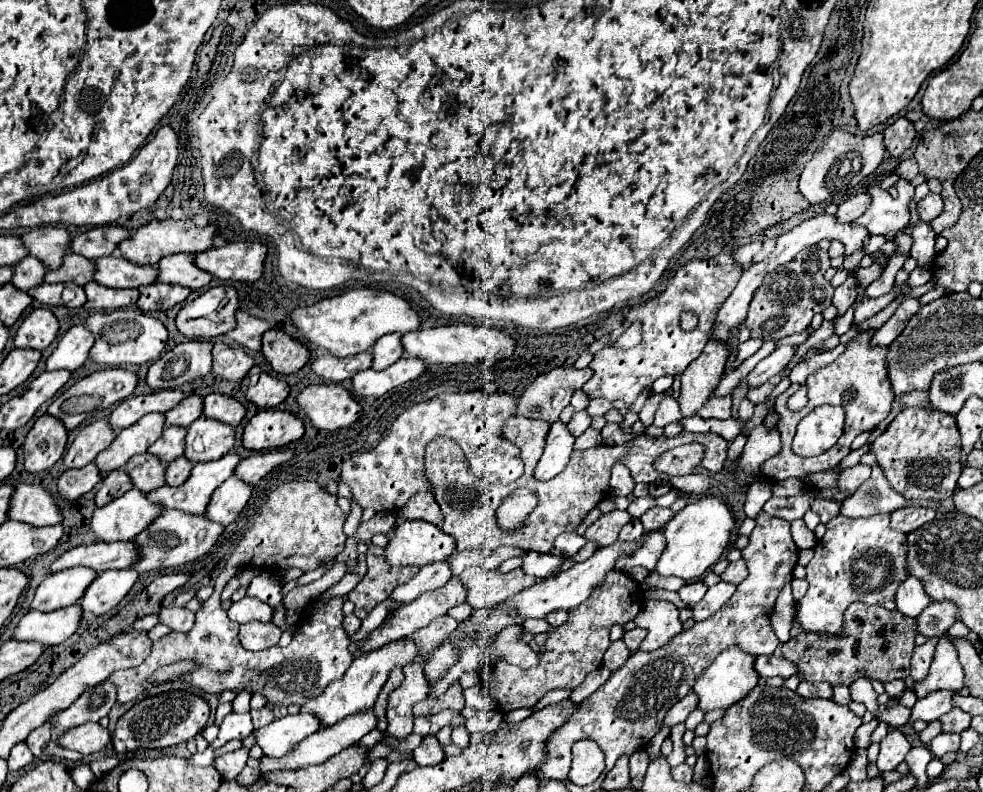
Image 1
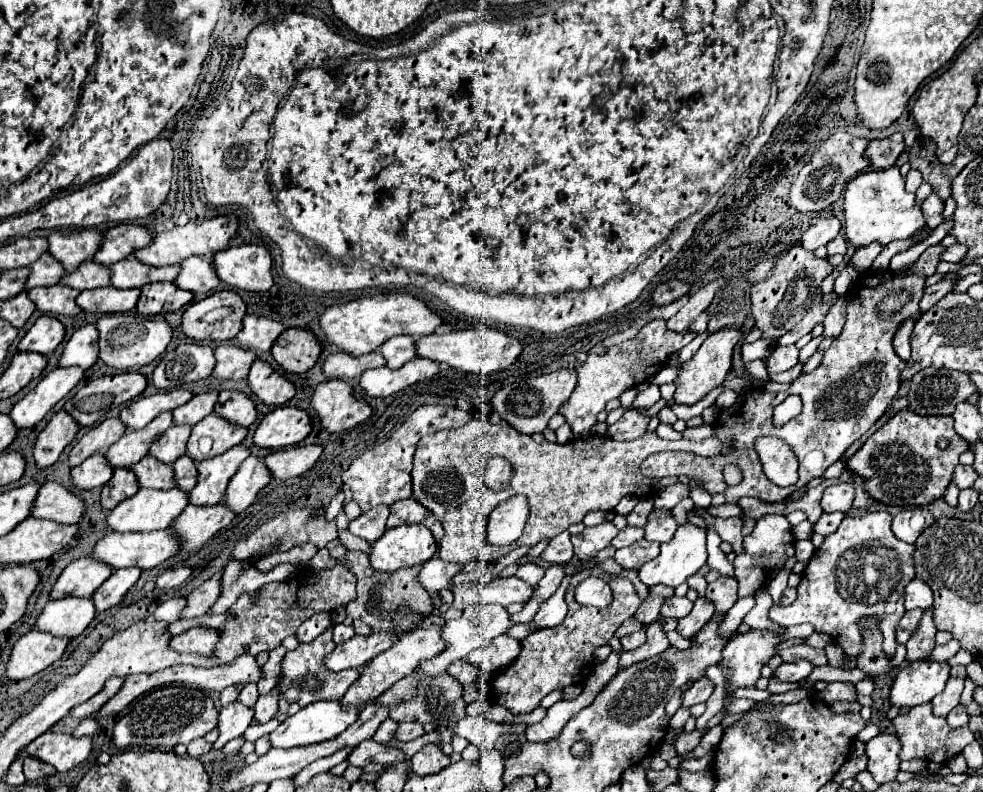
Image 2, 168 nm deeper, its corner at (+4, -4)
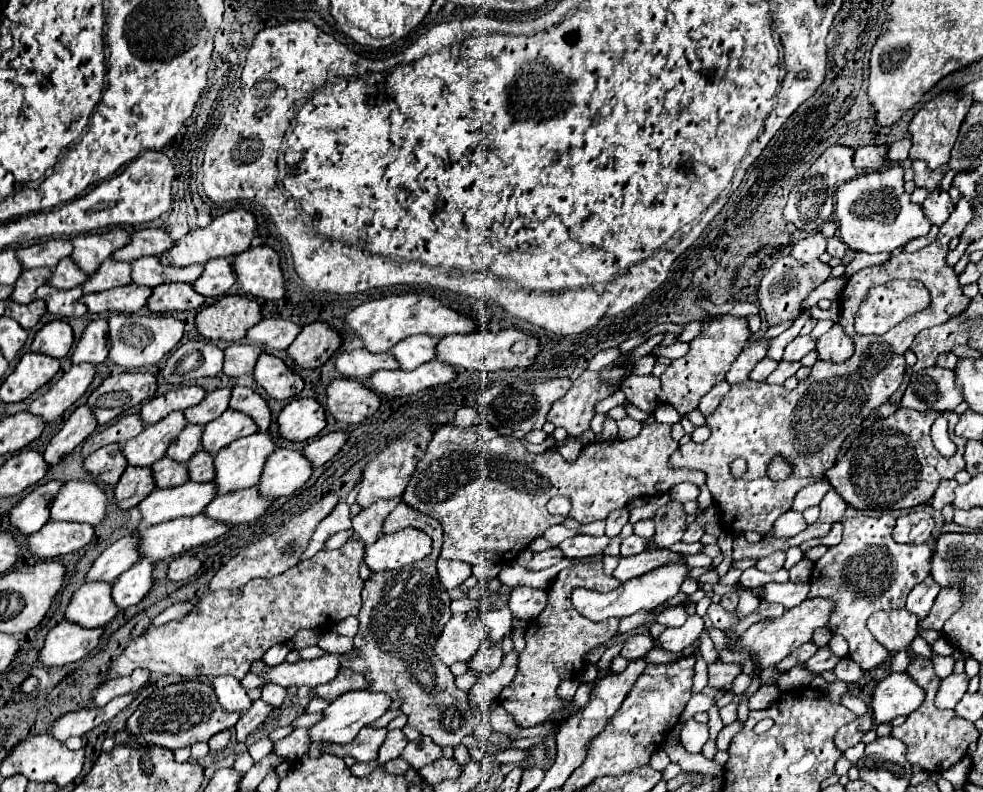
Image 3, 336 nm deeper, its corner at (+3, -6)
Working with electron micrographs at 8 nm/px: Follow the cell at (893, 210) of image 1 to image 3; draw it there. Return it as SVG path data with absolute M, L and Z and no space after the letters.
M887 166L877 172L861 174L843 186L835 194L835 222L839 240L855 252L893 252L903 248L909 240L927 236L931 222L925 218L919 204L911 204L909 194L903 190L903 168Z

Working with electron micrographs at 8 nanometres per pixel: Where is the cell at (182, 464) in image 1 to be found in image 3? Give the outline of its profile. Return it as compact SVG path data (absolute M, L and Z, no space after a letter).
M199 450L191 460L189 460L189 474L193 482L211 482L215 478L213 470L213 456L205 450Z

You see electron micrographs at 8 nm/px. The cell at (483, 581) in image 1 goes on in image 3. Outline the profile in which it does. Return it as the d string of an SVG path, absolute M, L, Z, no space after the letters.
M517 586L511 592L509 608L515 618L531 622L537 618L543 608L547 606L547 590L543 588L531 588L531 586Z

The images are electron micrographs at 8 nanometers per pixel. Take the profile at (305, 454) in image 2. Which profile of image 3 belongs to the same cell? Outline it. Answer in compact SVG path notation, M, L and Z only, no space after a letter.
M337 430L337 432L329 432L317 440L313 440L307 448L303 448L303 454L307 456L307 460L313 464L313 468L323 466L325 462L329 462L341 448L343 444L349 440L349 430Z

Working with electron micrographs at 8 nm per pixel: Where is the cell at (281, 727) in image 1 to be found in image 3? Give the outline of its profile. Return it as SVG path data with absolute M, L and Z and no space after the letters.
M351 690L329 704L329 708L323 712L325 718L309 728L309 736L313 742L349 744L363 726L369 726L371 722L381 718L389 710L389 706L391 706L391 698L387 694L371 692L371 690Z

